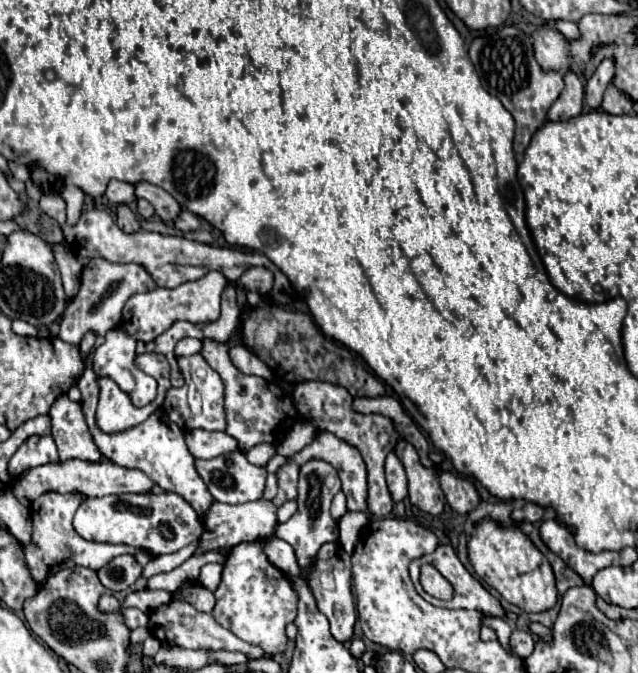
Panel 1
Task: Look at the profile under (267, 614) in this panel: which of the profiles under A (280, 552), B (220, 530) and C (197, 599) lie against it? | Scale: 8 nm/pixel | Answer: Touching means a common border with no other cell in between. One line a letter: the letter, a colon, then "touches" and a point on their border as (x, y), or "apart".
A: touches (271, 562)
B: touches (246, 541)
C: touches (215, 601)

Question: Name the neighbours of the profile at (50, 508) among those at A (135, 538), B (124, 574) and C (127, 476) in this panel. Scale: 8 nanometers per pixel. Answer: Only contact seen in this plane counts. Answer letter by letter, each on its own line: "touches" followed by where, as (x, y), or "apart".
A: touches (94, 540)
B: touches (114, 558)
C: touches (57, 492)

